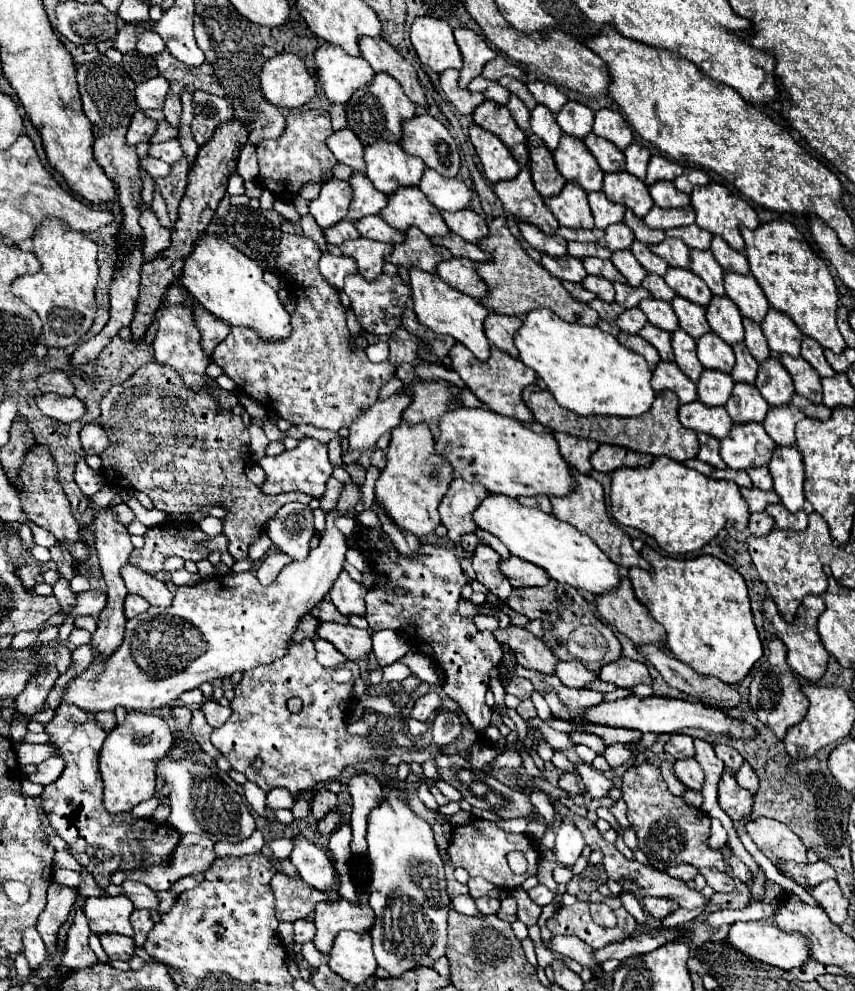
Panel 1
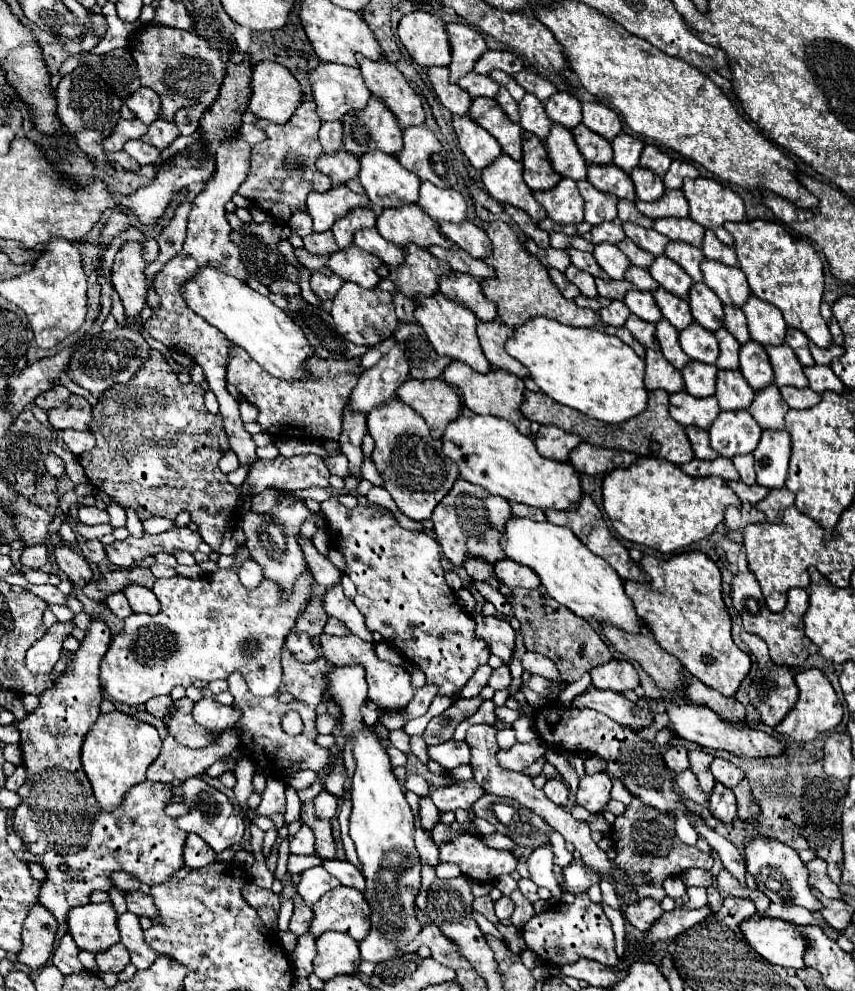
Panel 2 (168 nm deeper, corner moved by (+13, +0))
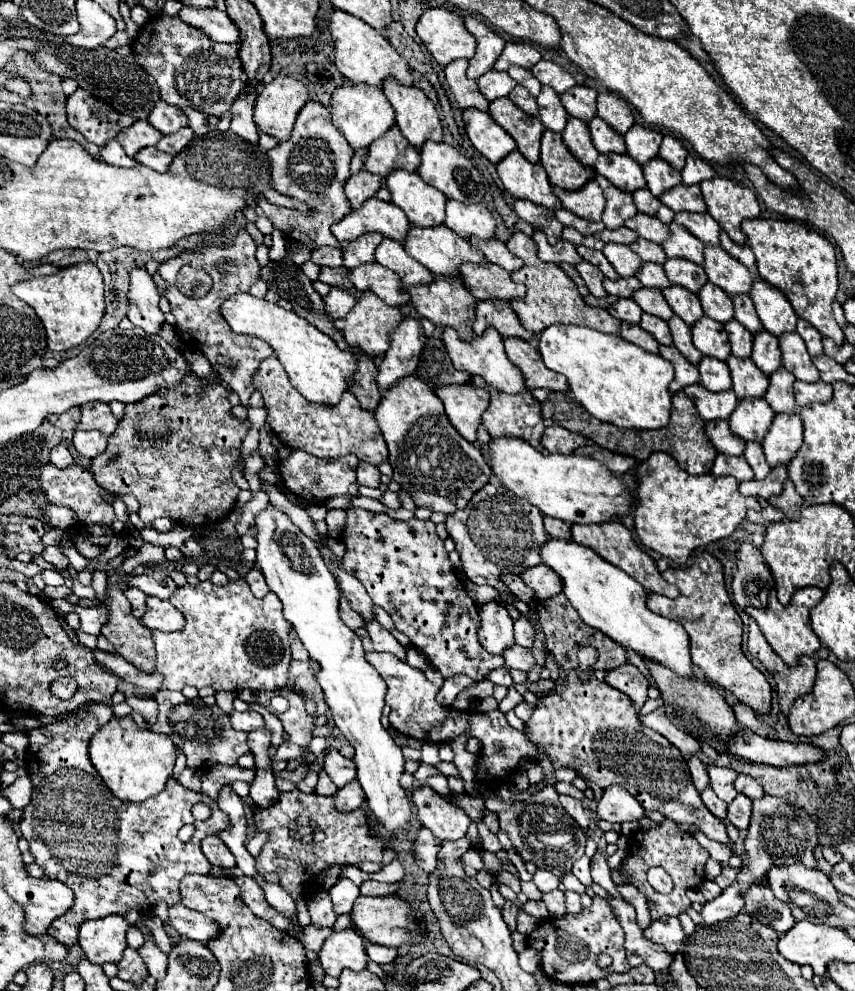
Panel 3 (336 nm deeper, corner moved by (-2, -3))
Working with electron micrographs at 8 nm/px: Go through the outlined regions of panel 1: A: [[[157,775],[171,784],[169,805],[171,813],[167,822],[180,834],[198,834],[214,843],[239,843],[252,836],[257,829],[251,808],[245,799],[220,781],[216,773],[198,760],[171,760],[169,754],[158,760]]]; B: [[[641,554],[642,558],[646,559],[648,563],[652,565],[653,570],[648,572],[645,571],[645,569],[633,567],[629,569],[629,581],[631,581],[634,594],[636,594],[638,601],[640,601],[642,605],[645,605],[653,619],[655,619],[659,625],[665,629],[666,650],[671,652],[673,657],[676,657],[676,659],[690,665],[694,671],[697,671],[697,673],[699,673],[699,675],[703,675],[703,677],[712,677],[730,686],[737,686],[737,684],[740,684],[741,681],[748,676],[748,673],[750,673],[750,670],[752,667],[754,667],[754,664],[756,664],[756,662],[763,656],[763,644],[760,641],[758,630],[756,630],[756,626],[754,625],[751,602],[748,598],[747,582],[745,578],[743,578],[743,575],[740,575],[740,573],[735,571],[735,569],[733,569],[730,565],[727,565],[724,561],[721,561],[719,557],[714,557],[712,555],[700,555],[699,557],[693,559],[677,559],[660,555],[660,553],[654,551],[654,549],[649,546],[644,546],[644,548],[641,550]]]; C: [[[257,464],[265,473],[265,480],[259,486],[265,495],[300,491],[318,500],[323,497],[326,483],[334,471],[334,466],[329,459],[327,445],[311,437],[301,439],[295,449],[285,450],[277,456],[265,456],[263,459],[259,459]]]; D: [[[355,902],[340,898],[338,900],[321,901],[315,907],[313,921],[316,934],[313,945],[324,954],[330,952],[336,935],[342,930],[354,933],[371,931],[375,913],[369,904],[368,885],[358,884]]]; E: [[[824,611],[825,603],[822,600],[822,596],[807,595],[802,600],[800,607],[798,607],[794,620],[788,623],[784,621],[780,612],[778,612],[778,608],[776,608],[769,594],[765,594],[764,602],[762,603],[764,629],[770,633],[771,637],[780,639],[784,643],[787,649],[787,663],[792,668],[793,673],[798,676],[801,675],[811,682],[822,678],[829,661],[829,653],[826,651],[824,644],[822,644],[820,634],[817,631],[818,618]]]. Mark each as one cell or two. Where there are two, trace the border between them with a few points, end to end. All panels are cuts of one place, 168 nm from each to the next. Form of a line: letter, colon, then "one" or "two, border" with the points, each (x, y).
A: one
B: one
C: one
D: one
E: one

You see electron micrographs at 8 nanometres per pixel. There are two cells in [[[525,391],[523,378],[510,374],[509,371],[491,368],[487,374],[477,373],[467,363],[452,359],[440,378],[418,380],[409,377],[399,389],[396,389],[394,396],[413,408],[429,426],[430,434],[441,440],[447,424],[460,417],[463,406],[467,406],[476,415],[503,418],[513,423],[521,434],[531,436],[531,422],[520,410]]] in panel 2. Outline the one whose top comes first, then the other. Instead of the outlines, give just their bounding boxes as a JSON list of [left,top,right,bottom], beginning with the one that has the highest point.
[[441,359,531,436],[394,377,464,440]]

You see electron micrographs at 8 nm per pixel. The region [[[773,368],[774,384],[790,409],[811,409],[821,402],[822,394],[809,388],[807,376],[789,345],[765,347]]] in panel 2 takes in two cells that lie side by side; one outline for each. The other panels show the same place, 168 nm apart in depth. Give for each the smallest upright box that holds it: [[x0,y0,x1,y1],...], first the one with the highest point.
[[765,345,809,389],[779,387,822,410]]

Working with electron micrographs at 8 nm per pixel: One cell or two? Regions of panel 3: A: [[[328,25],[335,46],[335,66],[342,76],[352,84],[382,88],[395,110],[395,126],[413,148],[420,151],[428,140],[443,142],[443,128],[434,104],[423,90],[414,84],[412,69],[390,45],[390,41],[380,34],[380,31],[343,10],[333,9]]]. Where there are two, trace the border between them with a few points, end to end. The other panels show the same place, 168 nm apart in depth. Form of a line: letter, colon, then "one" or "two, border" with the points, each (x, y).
A: two, border (414, 85), (406, 86), (393, 78), (388, 78), (381, 85), (382, 87)

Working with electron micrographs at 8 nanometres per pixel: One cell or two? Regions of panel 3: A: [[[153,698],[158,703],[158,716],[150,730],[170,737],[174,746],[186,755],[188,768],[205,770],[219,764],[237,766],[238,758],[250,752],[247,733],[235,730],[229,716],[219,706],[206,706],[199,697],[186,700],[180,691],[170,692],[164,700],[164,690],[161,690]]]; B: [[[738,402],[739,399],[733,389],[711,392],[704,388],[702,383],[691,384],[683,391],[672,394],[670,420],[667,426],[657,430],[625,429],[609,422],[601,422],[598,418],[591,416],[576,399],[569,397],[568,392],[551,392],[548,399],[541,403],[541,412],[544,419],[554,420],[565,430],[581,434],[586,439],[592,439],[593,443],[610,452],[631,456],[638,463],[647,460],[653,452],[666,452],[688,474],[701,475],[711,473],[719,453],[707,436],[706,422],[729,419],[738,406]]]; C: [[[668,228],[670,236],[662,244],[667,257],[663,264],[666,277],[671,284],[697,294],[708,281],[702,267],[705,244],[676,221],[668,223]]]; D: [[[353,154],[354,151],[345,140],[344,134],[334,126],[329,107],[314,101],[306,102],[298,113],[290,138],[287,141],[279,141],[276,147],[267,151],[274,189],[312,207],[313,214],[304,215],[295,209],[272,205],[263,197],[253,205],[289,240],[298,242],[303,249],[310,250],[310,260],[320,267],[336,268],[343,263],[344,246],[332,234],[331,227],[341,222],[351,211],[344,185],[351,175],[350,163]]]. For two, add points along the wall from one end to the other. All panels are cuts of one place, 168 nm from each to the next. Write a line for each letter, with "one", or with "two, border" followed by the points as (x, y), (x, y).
A: one
B: two, border (684, 391), (695, 407), (705, 422)
C: two, border (667, 259), (669, 257), (684, 257), (701, 265)
D: two, border (341, 246), (320, 245), (310, 250)

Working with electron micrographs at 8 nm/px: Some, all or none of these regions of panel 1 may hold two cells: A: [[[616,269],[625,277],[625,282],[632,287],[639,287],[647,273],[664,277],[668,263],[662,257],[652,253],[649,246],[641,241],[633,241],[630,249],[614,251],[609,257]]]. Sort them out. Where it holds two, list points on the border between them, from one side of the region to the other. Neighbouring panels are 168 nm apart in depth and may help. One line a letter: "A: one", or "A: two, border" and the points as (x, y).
A: two, border (630, 249), (629, 251), (647, 272)

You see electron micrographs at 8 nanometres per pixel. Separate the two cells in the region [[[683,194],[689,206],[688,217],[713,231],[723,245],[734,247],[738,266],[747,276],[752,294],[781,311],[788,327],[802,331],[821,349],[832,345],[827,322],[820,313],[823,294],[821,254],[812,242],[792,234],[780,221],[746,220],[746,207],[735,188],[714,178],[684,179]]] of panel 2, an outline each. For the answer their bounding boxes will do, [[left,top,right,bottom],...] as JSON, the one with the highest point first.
[[683,177,746,247],[724,219,832,349]]

